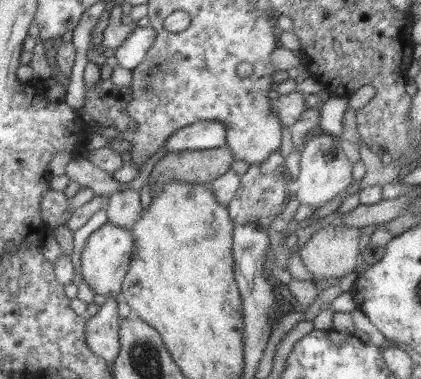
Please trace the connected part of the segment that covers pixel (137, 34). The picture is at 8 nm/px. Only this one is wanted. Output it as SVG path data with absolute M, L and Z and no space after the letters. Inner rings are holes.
M150 25L138 26L123 45L117 49L115 57L123 68L135 69L143 60L156 40L156 33Z

